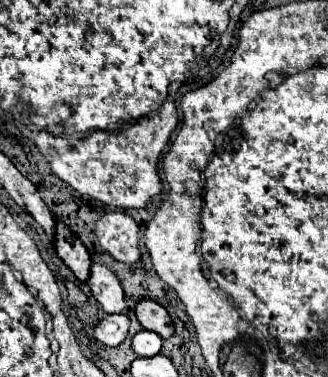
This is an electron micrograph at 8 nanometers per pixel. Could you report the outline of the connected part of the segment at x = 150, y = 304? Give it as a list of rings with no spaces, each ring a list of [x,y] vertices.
[[[142,299],[134,307],[134,313],[136,313],[136,319],[142,323],[144,329],[158,333],[162,339],[174,335],[172,319],[170,319],[168,311],[160,303],[156,303],[152,299]]]

